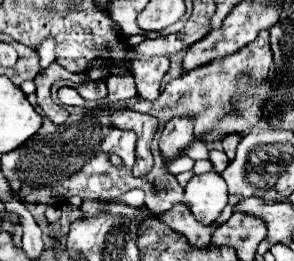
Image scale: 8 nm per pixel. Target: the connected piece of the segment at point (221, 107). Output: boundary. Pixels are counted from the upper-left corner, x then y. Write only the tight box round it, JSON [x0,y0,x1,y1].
[163,30,273,136]

